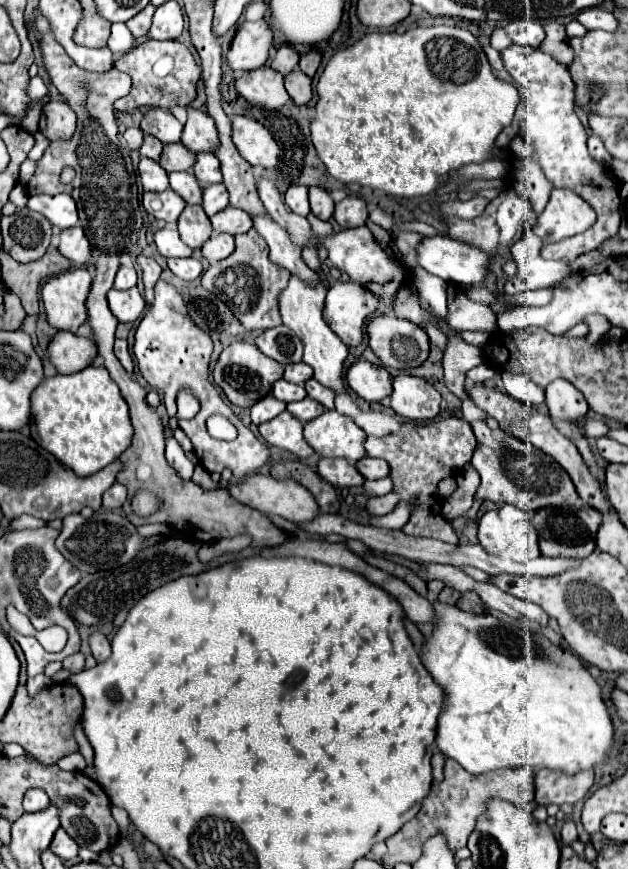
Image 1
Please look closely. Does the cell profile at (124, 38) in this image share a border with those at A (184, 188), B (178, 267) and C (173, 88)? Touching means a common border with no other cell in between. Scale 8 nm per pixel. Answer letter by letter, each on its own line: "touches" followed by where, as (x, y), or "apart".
A: apart
B: apart
C: touches (126, 51)

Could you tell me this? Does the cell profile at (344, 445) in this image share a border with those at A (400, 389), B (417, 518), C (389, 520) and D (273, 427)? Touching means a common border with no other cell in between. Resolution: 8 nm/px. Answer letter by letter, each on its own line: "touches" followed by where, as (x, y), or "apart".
A: apart
B: touches (364, 445)
C: apart
D: touches (307, 441)

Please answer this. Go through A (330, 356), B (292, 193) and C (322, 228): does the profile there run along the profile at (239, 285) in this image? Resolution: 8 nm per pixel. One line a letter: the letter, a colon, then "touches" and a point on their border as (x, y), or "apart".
A: touches (277, 300)
B: apart
C: apart

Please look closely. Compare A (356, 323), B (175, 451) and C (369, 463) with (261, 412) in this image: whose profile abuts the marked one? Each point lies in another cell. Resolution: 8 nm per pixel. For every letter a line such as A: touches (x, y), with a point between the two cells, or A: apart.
A: apart
B: apart
C: apart

